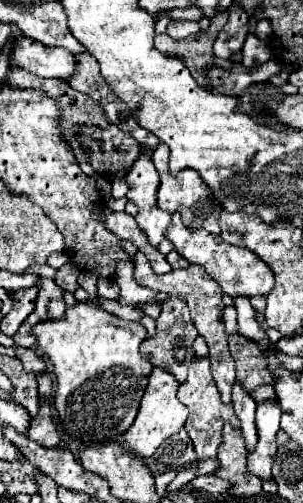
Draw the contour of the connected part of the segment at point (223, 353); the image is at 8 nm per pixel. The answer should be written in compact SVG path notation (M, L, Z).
M143 253L135 255L135 275L133 277L141 287L149 287L153 291L163 291L169 295L183 295L183 299L187 301L187 305L191 309L191 323L195 325L199 335L207 341L211 371L213 371L213 377L217 381L221 399L229 405L231 403L231 387L235 383L235 367L233 367L233 359L231 359L231 353L227 347L227 333L225 333L223 321L221 321L221 313L225 305L219 283L215 279L211 279L203 267L197 267L197 265L189 265L187 269L173 269L165 275L155 275L151 265L149 265L149 259Z

